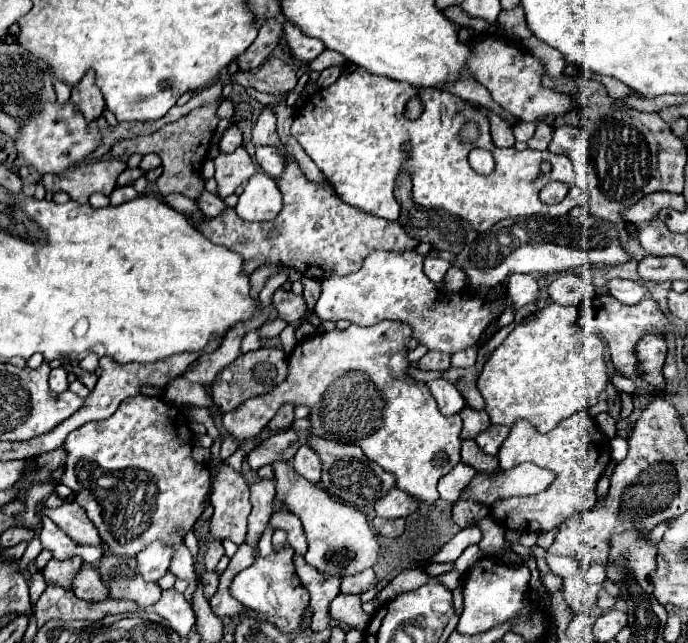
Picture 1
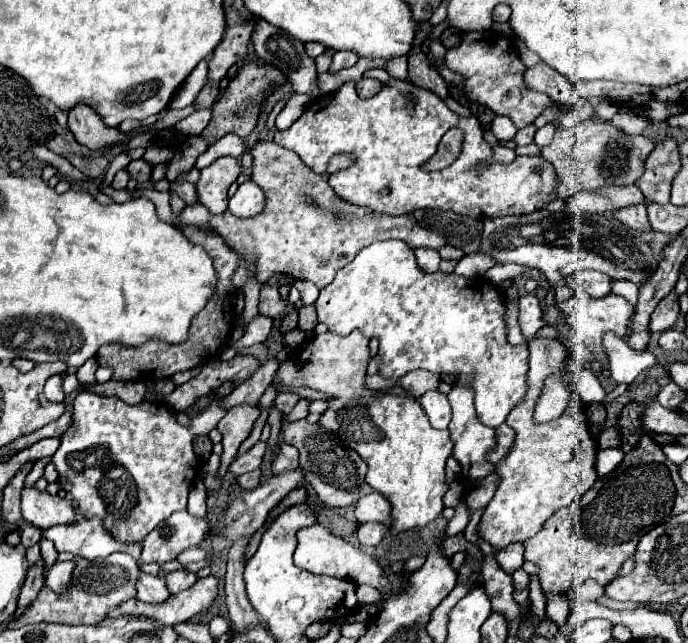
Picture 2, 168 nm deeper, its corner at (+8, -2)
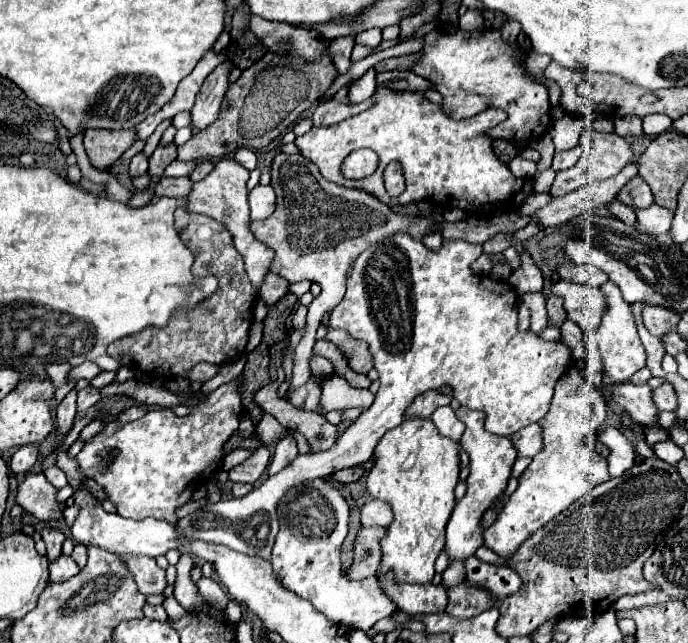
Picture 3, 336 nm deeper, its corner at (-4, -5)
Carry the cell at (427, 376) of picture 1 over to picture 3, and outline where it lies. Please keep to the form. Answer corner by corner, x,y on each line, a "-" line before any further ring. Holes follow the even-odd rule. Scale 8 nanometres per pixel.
332,375
322,385
324,385
322,395
320,395
322,413
342,411
348,407
368,409
374,401
374,395
370,393
370,389
354,389
346,383
344,377
338,377
338,375

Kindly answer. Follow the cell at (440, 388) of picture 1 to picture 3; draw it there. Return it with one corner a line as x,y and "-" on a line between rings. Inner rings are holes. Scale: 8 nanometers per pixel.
438,407
432,417
434,425
438,427
438,431
444,437
450,437
454,441
460,441
462,433
464,433
464,423
460,423
460,419
456,419
456,413
452,411
452,407

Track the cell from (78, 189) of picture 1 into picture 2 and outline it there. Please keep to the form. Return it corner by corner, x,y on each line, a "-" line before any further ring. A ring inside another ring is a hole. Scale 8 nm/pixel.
118,154
112,162
110,162
110,168
106,170
106,176
104,176
104,180
102,180
102,186
110,186
112,184
112,178
114,178
114,174
118,172
118,170
122,170
122,168
126,168
128,164
130,164
130,156
128,154

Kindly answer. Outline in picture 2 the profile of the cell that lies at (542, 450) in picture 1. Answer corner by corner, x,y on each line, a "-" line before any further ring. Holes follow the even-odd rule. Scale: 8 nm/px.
524,294
518,300
520,308
520,328
524,338
530,346
530,372
528,372
528,394
526,400
516,406
506,424
516,430
514,448
510,454
496,464
496,472
500,474
500,484
494,494
494,498
488,502
486,512
480,520
478,534
496,550
506,548
514,542
524,542
530,536
534,536
544,522
560,508
570,506
580,494
584,494
592,484
598,480
598,474
594,472
596,462
596,442
590,436
588,418
582,410
582,396
580,396
580,384
578,380
566,370
566,348
562,342
554,338
538,338
538,330
544,328
542,308
538,304
538,298
534,294
-
552,374
560,374
564,384
568,384
572,392
572,400
564,414
556,420
536,424
534,422
534,406
540,398
544,380

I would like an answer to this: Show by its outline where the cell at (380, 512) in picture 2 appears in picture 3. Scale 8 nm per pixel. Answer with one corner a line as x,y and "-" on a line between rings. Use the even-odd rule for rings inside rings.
372,499
368,501
362,509
360,509
360,521
364,527
372,527
372,525
382,525
382,527
388,527
392,523
394,515
392,515
392,509
388,503
384,501
378,501
378,499

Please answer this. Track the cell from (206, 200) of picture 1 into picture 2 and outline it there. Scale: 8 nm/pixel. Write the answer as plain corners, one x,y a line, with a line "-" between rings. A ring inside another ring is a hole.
180,182
180,184
170,184
170,190
176,192
180,198
186,200
186,204
194,204
196,202
196,188
190,182

